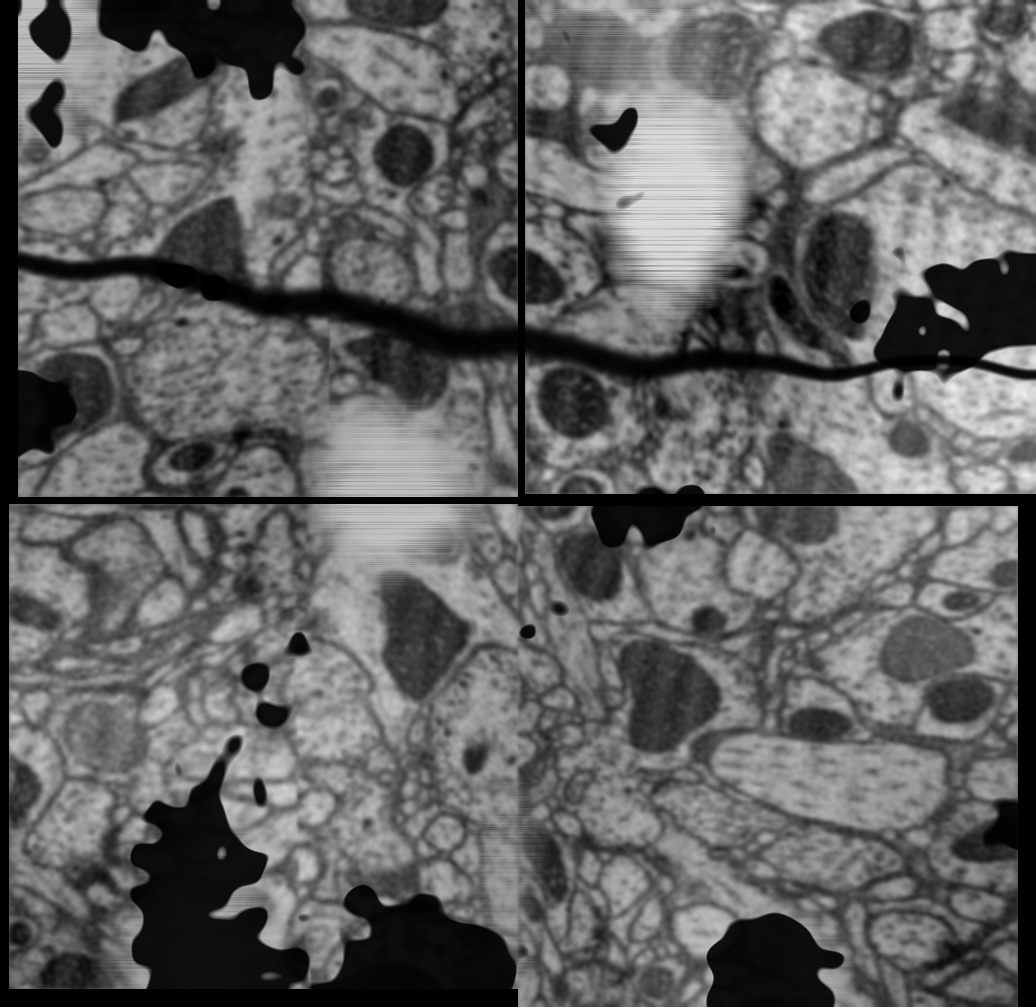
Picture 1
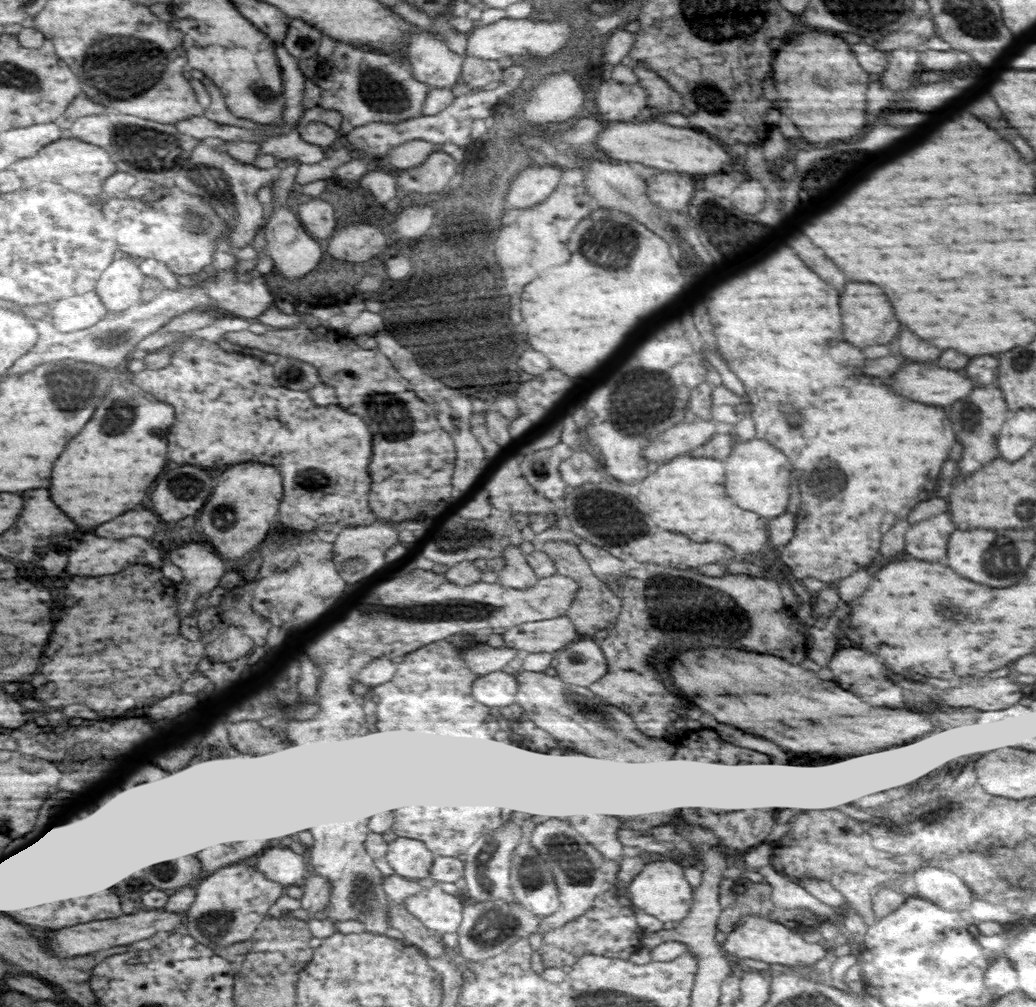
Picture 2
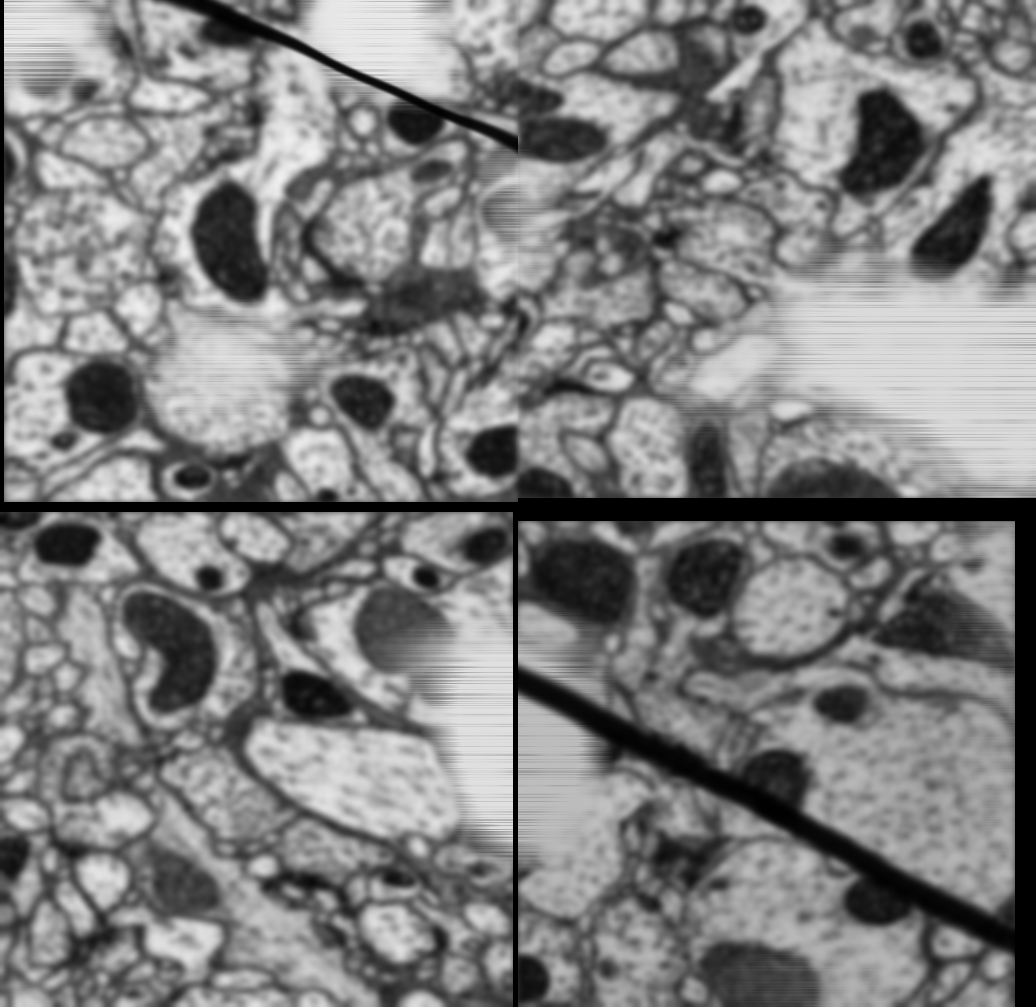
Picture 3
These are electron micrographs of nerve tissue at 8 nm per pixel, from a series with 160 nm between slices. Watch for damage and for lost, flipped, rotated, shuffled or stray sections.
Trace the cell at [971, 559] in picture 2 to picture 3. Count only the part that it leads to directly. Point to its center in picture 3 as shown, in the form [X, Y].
[411, 574]

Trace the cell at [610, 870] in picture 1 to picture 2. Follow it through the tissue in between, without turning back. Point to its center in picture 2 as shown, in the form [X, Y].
[660, 890]

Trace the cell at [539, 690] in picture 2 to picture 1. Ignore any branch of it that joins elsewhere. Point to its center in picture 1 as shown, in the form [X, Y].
[546, 784]

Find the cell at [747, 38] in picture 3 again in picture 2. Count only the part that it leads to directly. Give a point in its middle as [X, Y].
[236, 517]

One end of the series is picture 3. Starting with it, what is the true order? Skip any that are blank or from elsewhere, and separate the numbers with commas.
3, 1, 2

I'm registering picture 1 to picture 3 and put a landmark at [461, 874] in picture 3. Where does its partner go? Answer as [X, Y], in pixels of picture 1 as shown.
[969, 873]

